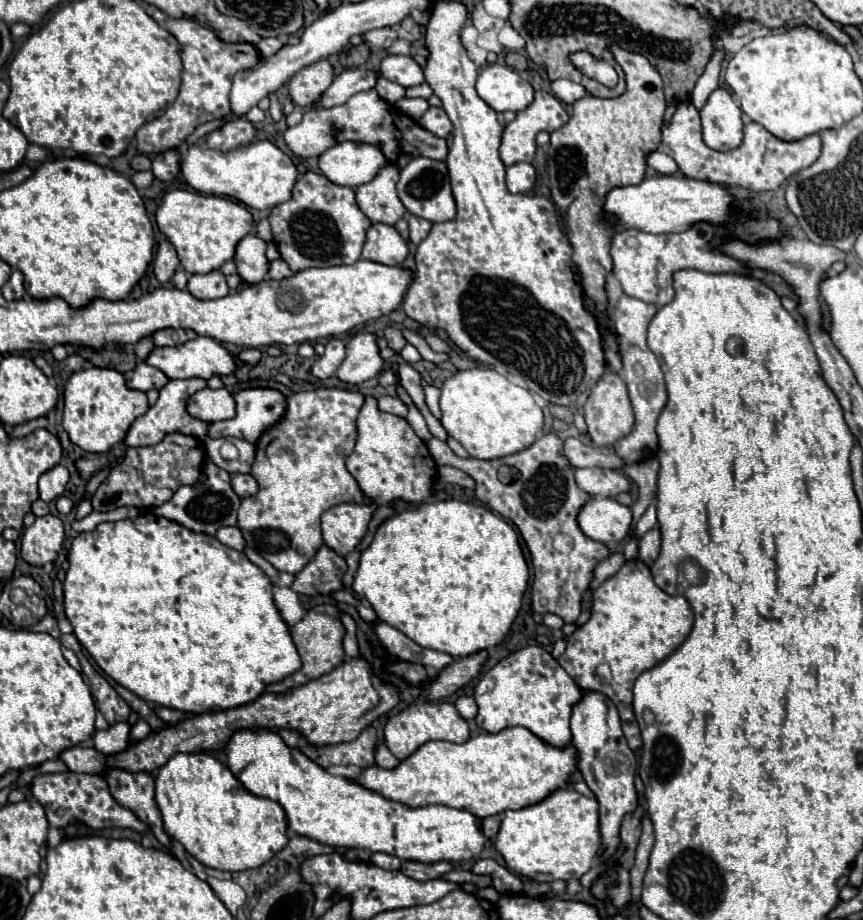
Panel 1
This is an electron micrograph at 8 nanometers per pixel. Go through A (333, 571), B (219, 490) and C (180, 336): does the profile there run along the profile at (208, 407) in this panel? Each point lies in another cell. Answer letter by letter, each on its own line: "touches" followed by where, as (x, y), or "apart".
A: apart
B: apart
C: apart

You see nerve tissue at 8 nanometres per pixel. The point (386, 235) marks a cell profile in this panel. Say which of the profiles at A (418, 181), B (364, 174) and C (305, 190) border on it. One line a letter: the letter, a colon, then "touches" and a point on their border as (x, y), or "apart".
A: apart
B: apart
C: touches (364, 240)

